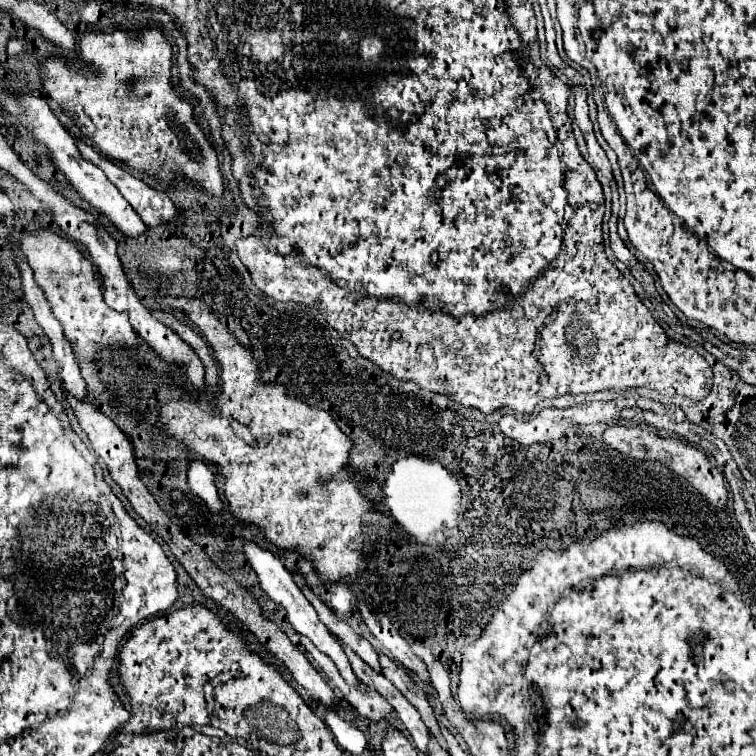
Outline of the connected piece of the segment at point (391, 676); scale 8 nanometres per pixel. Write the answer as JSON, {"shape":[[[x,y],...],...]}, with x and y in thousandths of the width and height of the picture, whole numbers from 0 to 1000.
{"shape":[[[503,865],[503,881],[505,881],[505,892],[553,937],[553,942],[556,942],[561,958],[566,960],[566,966],[574,971],[574,976],[582,981],[582,987],[590,989],[590,981],[587,981],[587,976],[582,971],[579,955],[577,955],[574,942],[571,942],[571,937],[569,937],[569,931],[563,926],[563,918],[548,905],[548,899],[542,897],[542,892],[532,881],[526,881],[521,873],[516,873],[513,868],[508,868],[508,865]]]}

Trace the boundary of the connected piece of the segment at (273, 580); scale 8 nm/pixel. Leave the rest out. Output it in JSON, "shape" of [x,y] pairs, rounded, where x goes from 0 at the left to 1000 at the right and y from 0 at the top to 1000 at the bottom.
{"shape":[[[323,717],[323,735],[325,735],[328,746],[333,749],[333,754],[341,759],[344,778],[352,783],[352,788],[354,788],[357,794],[362,794],[365,799],[370,799],[370,802],[378,807],[381,823],[384,823],[397,839],[407,841],[423,862],[434,865],[434,868],[442,873],[442,878],[447,881],[447,886],[450,886],[450,892],[458,897],[458,902],[471,905],[471,894],[468,894],[468,889],[466,889],[466,884],[463,884],[463,876],[460,876],[458,865],[455,865],[452,857],[442,849],[442,844],[439,844],[439,839],[434,836],[434,831],[421,820],[418,807],[407,799],[407,794],[402,791],[402,786],[394,780],[394,775],[392,775],[389,767],[386,767],[386,759],[378,754],[378,749],[373,746],[373,741],[370,741],[368,735],[362,735],[357,728],[341,722],[339,717]]]}

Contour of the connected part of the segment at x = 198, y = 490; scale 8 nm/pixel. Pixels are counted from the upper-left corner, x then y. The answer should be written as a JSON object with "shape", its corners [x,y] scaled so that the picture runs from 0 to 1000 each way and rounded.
{"shape":[[[251,611],[249,616],[249,643],[251,651],[272,669],[272,675],[283,683],[294,680],[296,664],[288,656],[286,640],[283,640],[283,624],[270,611]]]}

